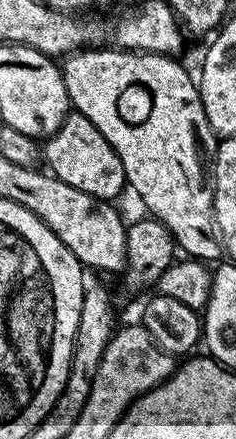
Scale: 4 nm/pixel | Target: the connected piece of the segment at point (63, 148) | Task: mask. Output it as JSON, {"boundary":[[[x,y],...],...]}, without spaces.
{"boundary":[[[77,112],[67,114],[58,131],[45,139],[44,162],[54,177],[64,180],[64,184],[72,184],[72,188],[80,188],[80,192],[88,192],[88,196],[114,200],[121,190],[127,189],[120,156],[116,156],[112,144],[100,136],[100,128],[96,128],[88,116]]]}

